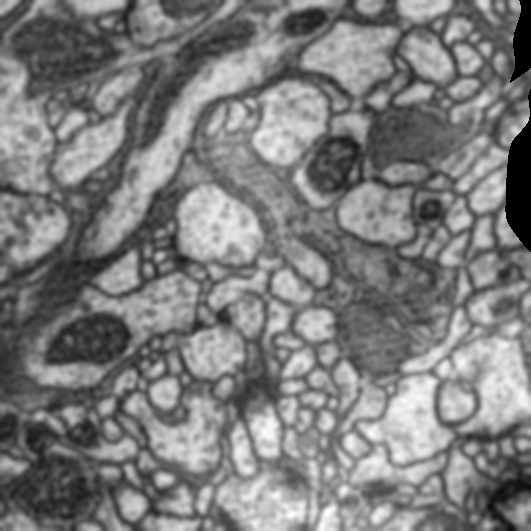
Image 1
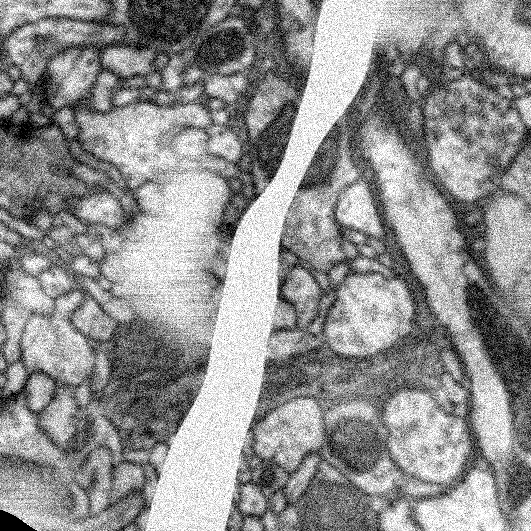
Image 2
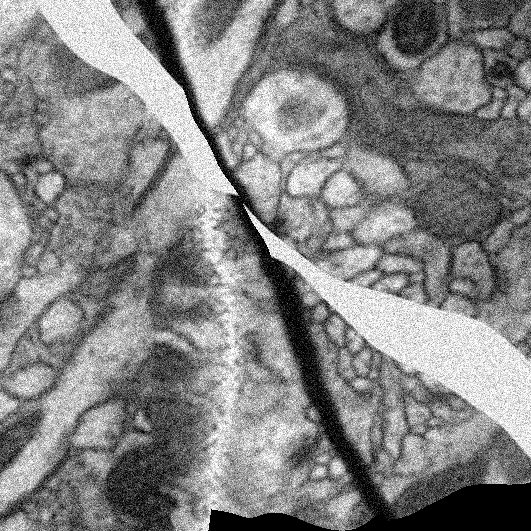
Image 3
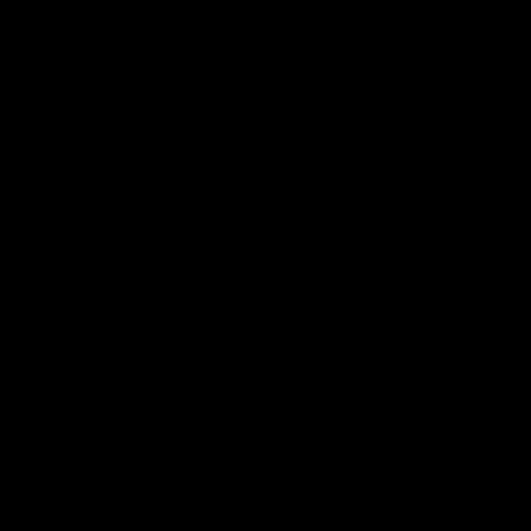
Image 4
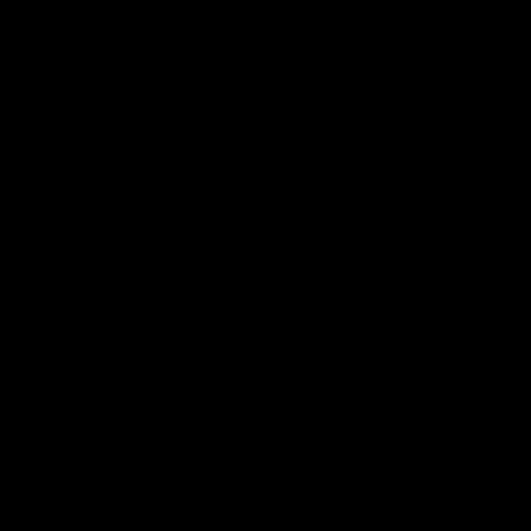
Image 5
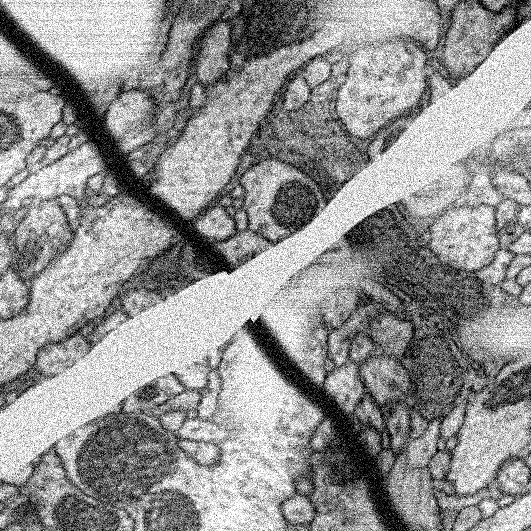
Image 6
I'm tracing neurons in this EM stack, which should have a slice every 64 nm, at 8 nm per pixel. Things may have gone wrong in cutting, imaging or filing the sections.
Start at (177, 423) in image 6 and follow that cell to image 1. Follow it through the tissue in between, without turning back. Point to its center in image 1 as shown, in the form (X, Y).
(112, 431)

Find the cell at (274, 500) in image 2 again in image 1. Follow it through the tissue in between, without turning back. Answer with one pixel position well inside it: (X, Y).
(438, 182)

